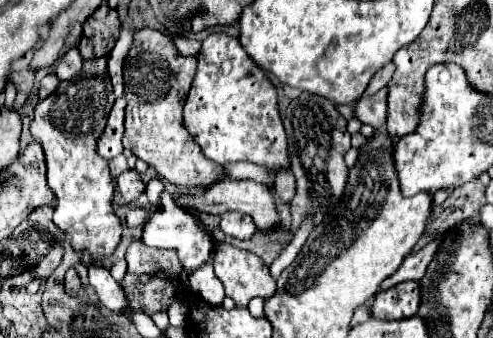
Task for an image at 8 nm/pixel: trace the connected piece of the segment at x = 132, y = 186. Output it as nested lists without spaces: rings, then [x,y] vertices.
[[[129,169],[129,171],[123,171],[121,175],[117,175],[117,189],[121,193],[123,203],[129,205],[145,191],[145,185],[141,181],[141,175],[135,169]]]

